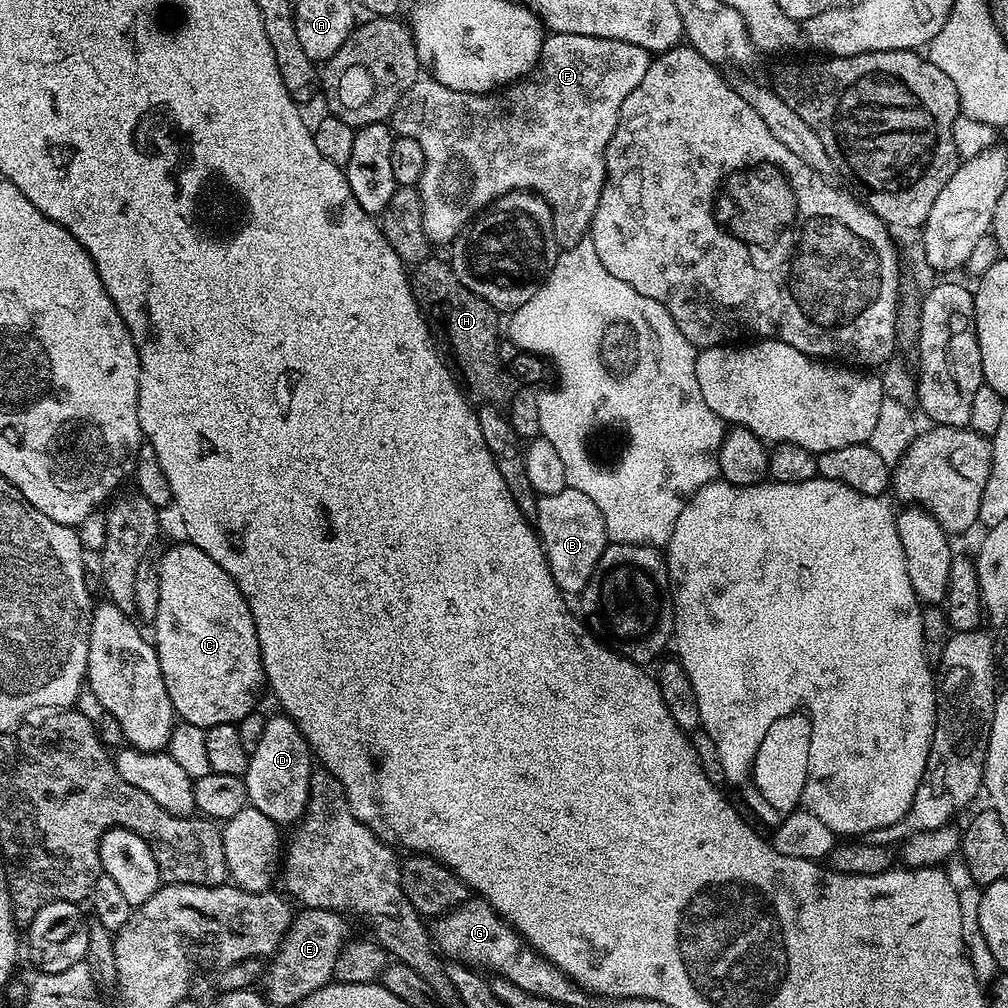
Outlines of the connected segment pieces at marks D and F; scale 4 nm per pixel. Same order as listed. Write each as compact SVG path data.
M277 714L277 716L269 715L266 719L266 730L262 730L262 738L258 742L257 748L250 753L248 769L243 774L244 785L248 791L249 805L262 811L276 825L295 825L301 816L304 815L313 771L314 753L309 748L308 743L304 741L304 736L298 730L295 722L283 714Z
M551 33L545 39L542 46L540 60L536 63L527 78L521 78L515 84L494 92L463 92L462 90L450 90L442 86L442 82L431 78L421 78L402 94L398 106L390 117L390 127L396 136L409 136L422 146L422 154L426 154L426 166L422 170L422 178L418 185L421 198L421 206L424 211L424 228L433 245L451 245L452 241L468 227L470 221L477 214L484 211L493 200L505 196L511 192L534 192L541 196L552 207L552 221L554 222L554 234L557 245L561 249L573 248L579 240L589 235L594 218L594 210L598 206L598 198L602 194L604 185L604 155L606 146L614 134L614 130L620 121L622 102L630 98L630 90L642 82L650 63L650 54L642 46L634 46L630 42L618 42L610 38L590 38L586 34L558 34Z

